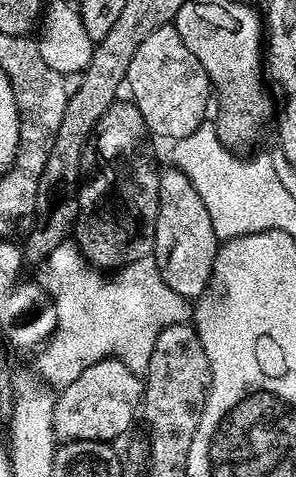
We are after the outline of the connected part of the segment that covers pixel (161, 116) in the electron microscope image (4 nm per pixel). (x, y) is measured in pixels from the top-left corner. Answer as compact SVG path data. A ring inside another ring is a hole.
M169 24L158 28L154 32L150 32L150 36L146 36L146 40L142 40L142 44L138 44L138 52L134 52L134 58L130 60L130 68L126 79L126 90L129 90L130 101L136 105L138 112L142 112L142 120L146 124L149 135L160 138L169 138L175 140L182 136L190 136L190 132L194 132L198 127L205 125L206 118L204 113L208 110L208 90L210 94L210 83L206 68L202 68L202 64L198 64L198 56L194 56L194 52L190 52L190 48L186 48L186 44L182 44L182 36L178 36L175 25Z

